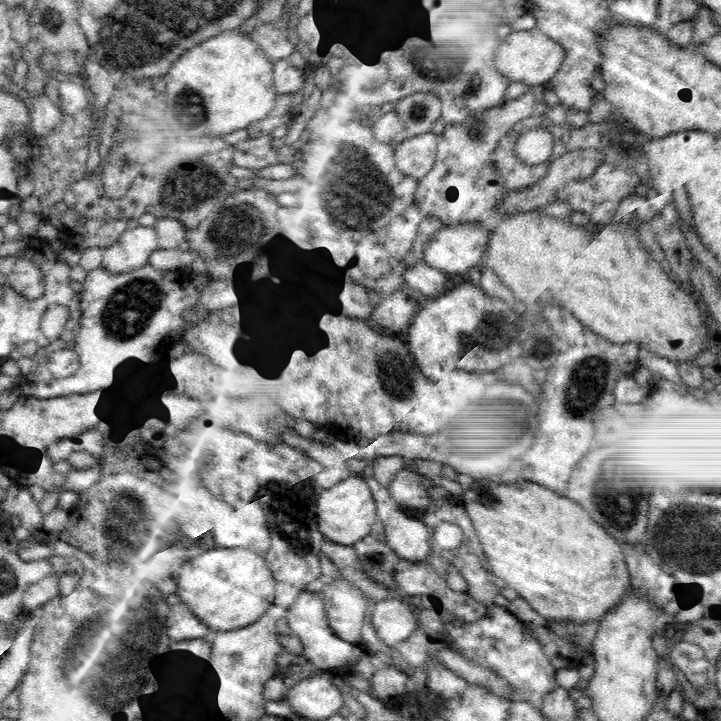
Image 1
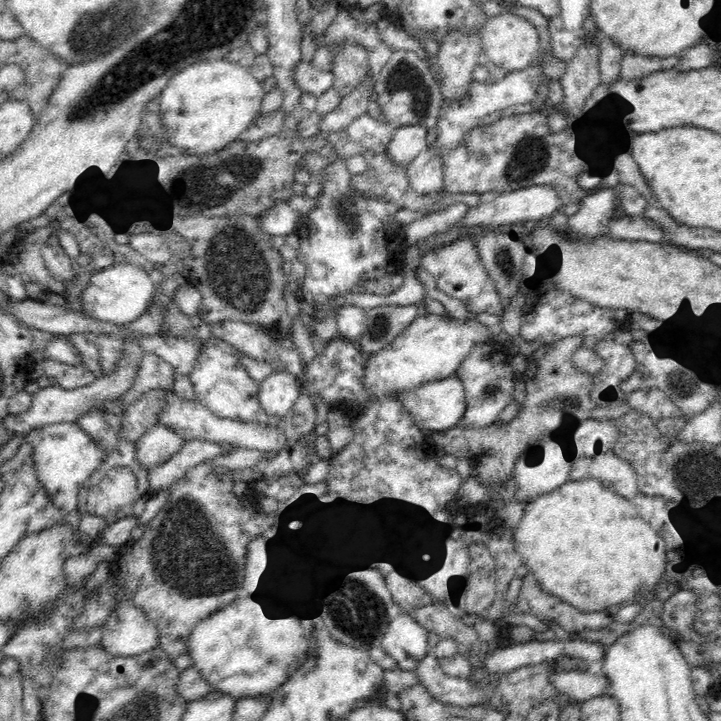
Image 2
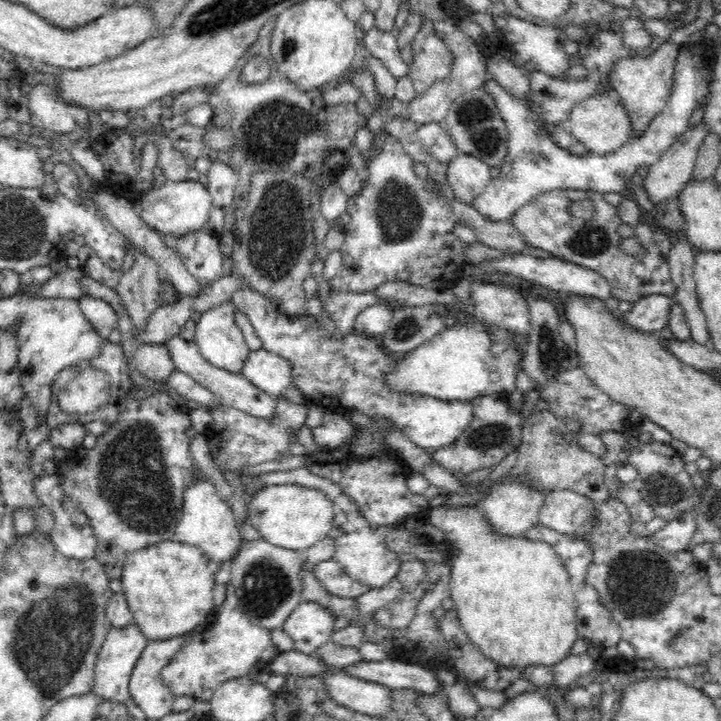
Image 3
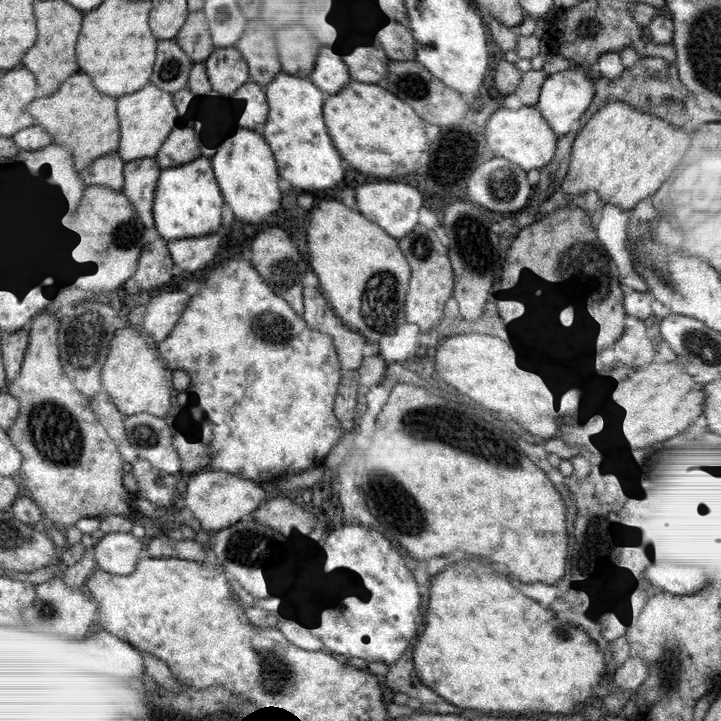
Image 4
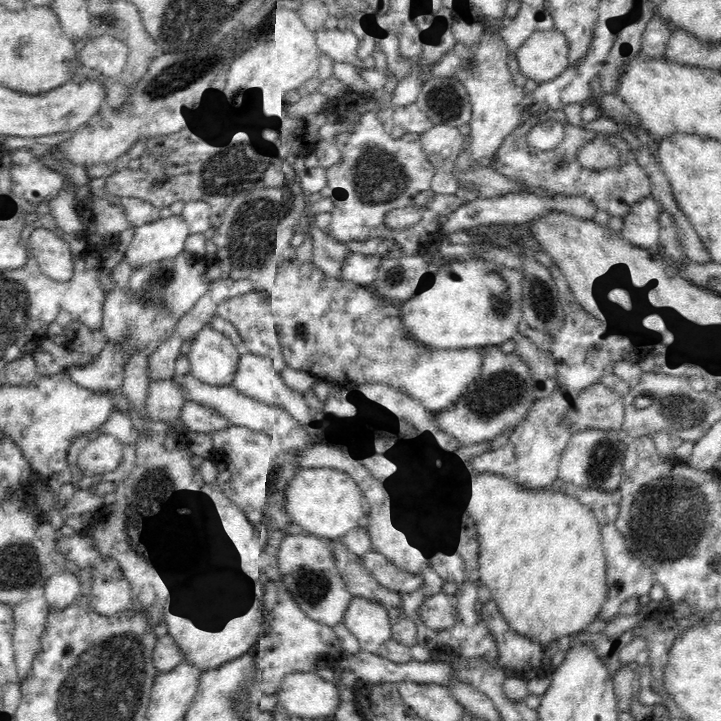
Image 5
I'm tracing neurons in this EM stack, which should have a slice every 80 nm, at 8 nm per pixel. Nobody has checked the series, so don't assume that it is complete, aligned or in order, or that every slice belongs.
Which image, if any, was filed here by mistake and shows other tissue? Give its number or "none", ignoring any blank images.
4

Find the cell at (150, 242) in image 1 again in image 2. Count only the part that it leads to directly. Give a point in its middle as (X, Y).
(118, 294)

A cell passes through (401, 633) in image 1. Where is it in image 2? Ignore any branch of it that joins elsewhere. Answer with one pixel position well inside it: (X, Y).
(408, 642)

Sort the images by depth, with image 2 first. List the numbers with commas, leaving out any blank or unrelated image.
2, 3, 5, 1

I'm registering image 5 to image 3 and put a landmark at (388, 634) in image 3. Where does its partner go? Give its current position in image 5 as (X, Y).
(436, 633)

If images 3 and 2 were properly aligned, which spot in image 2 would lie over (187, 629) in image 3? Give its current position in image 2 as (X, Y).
(288, 670)

